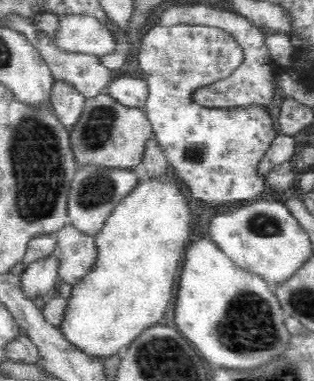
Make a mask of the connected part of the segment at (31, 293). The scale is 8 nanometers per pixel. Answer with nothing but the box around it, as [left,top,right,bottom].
[21,255,60,301]

